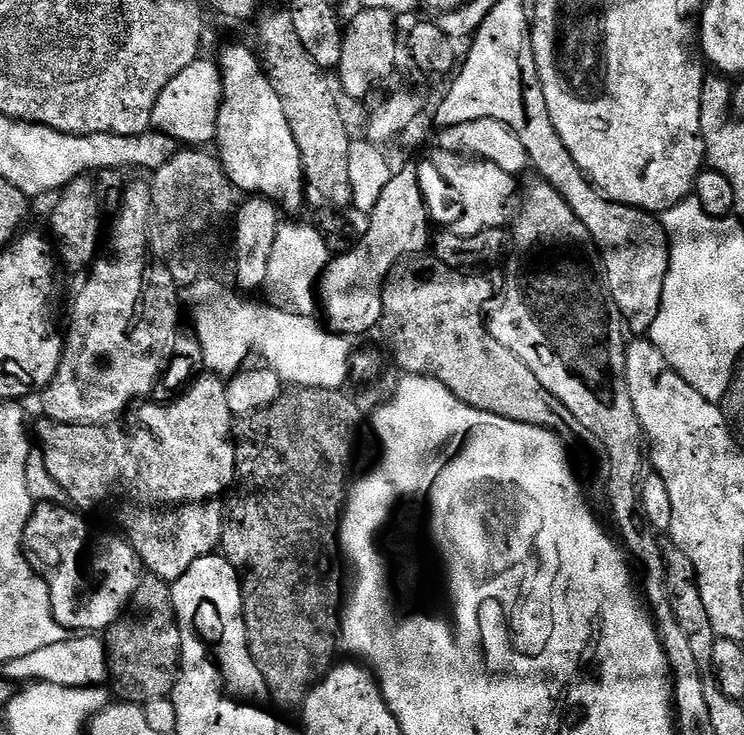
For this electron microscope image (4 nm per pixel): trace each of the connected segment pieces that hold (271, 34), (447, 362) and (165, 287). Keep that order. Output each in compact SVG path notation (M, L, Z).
M291 11L266 12L259 17L260 25L256 28L256 36L260 39L258 57L282 102L283 113L286 114L291 133L298 144L301 170L307 187L311 191L313 188L324 199L321 201L331 207L347 209L352 202L350 150L354 140L353 137L348 137L348 124L336 101L337 89L334 84L332 89L332 84L328 81L329 73L320 68L318 62L314 62L314 58L310 58L310 53L303 48L298 33L294 30Z
M420 254L415 258L405 258L392 267L384 279L380 297L382 298L382 318L378 332L384 335L401 373L410 376L428 376L442 382L450 394L454 394L464 404L514 422L522 422L539 428L549 428L557 434L577 431L574 414L530 374L530 366L522 362L502 342L498 342L488 332L486 311L484 312L484 284L479 275L469 274L459 268L451 268L438 262L431 255Z
M129 183L114 218L116 225L112 228L112 237L109 240L107 237L106 247L91 265L88 281L81 286L72 304L68 332L66 328L63 333L64 352L60 355L58 370L42 392L43 415L63 424L103 424L127 413L137 402L151 397L181 327L178 285L154 251L151 187L147 183Z

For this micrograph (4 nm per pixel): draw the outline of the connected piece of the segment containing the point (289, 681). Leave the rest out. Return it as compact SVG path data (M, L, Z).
M289 387L281 391L280 396L270 406L249 416L241 416L231 425L230 436L234 441L234 461L236 475L232 501L226 504L226 515L222 520L219 551L225 560L235 566L240 578L240 593L244 599L244 625L248 649L268 684L268 691L275 707L299 709L305 698L312 692L313 686L322 679L337 659L336 650L341 643L340 622L342 619L342 592L340 596L340 576L335 572L336 560L328 556L338 544L340 522L344 515L346 497L350 491L348 467L352 464L352 447L356 444L356 427L360 424L360 408L347 396L347 391L339 388L298 388Z

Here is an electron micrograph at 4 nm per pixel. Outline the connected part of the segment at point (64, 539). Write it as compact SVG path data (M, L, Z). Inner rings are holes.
M40 504L24 528L22 547L28 565L46 582L56 621L76 634L103 633L127 608L142 579L142 565L128 541L116 536L92 536L79 511L58 504Z

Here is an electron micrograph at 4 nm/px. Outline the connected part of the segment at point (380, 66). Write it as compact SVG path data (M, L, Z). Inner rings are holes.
M361 7L359 9L360 13L357 14L356 17L353 18L352 21L347 21L346 27L344 28L344 41L342 42L342 58L340 59L340 67L338 69L338 75L340 75L340 84L339 87L342 89L344 87L344 92L346 95L349 96L352 100L360 100L363 98L364 95L367 94L368 91L371 90L372 87L375 86L376 83L379 82L379 80L384 80L387 78L388 75L391 74L392 71L396 68L396 59L399 58L399 56L402 56L402 44L400 41L400 44L398 41L396 41L396 22L398 22L398 16L391 12L390 10L386 9L372 9L372 8L365 8Z

